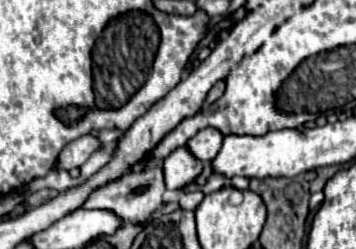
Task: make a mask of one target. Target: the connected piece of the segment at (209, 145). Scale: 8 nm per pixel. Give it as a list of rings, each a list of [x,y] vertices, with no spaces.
[[[205,128],[205,130],[197,132],[185,146],[201,162],[211,162],[217,156],[217,152],[219,152],[221,142],[223,142],[223,136],[221,136],[219,130]]]

